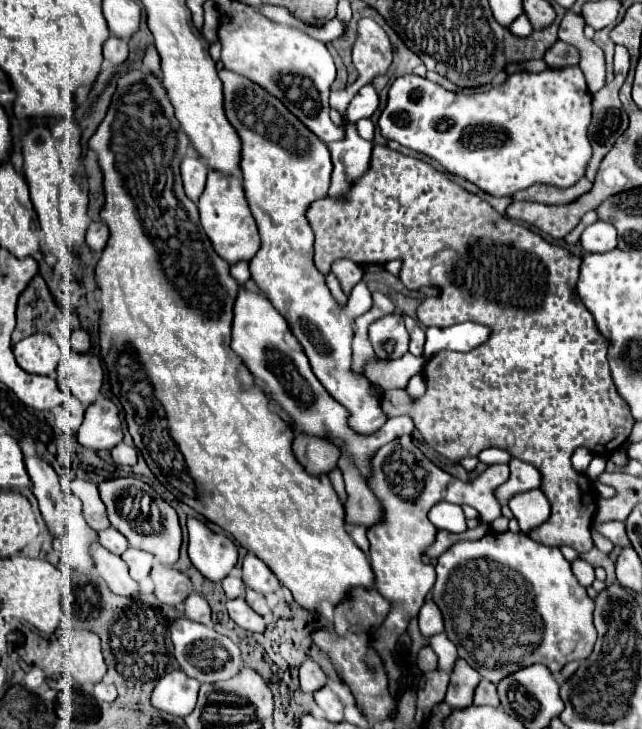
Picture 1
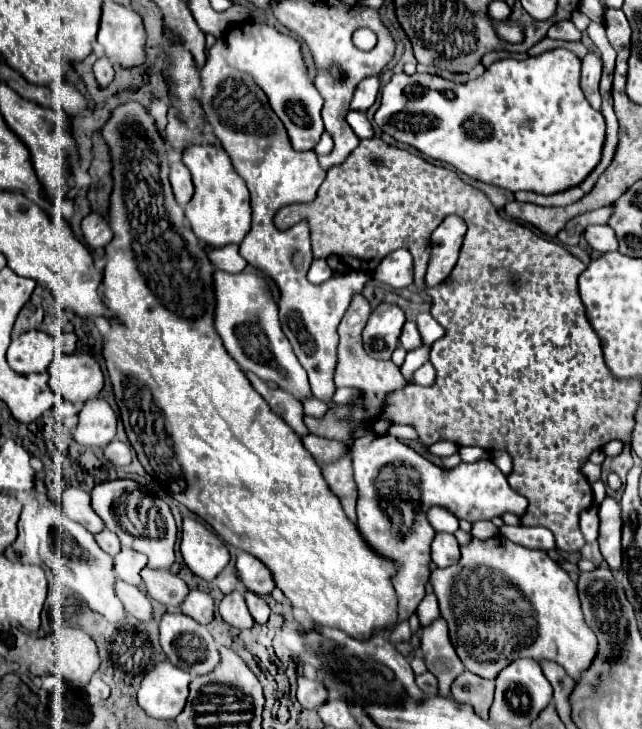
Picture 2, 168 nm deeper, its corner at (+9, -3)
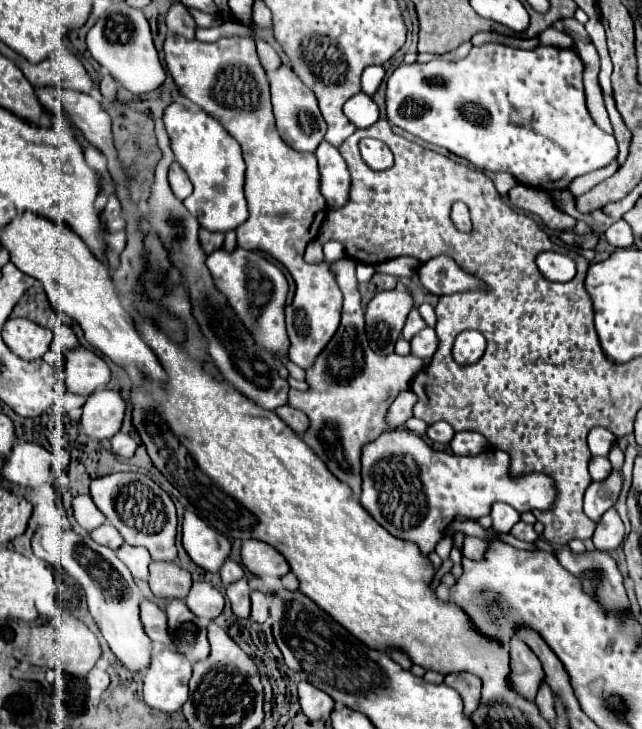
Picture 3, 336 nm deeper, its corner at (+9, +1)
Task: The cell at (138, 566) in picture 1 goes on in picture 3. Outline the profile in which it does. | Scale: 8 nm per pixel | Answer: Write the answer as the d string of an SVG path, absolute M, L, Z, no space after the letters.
M122 544L122 548L116 554L130 568L134 578L138 578L138 580L146 580L148 578L148 564L152 560L150 560L150 552L146 548Z

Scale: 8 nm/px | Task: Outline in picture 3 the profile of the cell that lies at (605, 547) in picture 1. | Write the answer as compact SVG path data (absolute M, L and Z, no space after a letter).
M614 446L612 452L608 454L608 460L612 462L610 476L600 480L600 482L592 482L586 488L586 494L584 494L584 512L594 522L598 522L600 516L616 504L616 500L620 496L620 490L622 490L620 468L624 464L624 452L618 446Z

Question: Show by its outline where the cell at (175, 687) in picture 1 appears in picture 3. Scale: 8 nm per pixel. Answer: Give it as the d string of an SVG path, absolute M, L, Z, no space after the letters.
M166 648L152 656L150 668L144 674L144 700L148 706L160 710L160 712L176 712L184 706L188 700L188 680L192 674L192 664L180 656L174 648Z

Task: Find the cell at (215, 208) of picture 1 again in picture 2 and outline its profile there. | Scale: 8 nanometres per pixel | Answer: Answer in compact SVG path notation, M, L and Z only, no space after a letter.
M192 146L184 152L182 162L192 172L194 196L186 204L184 212L190 220L194 234L210 248L222 248L228 244L242 244L250 232L250 192L244 180L236 174L228 154L222 146Z

